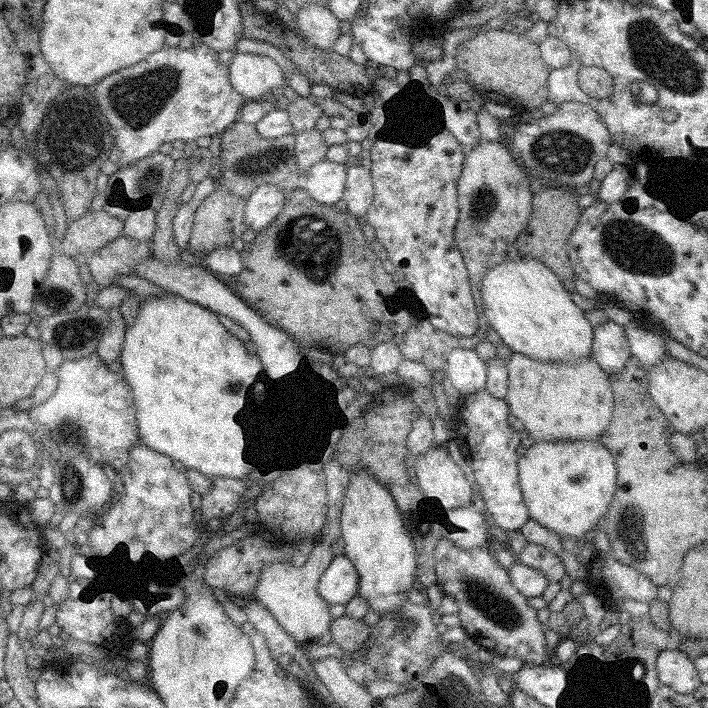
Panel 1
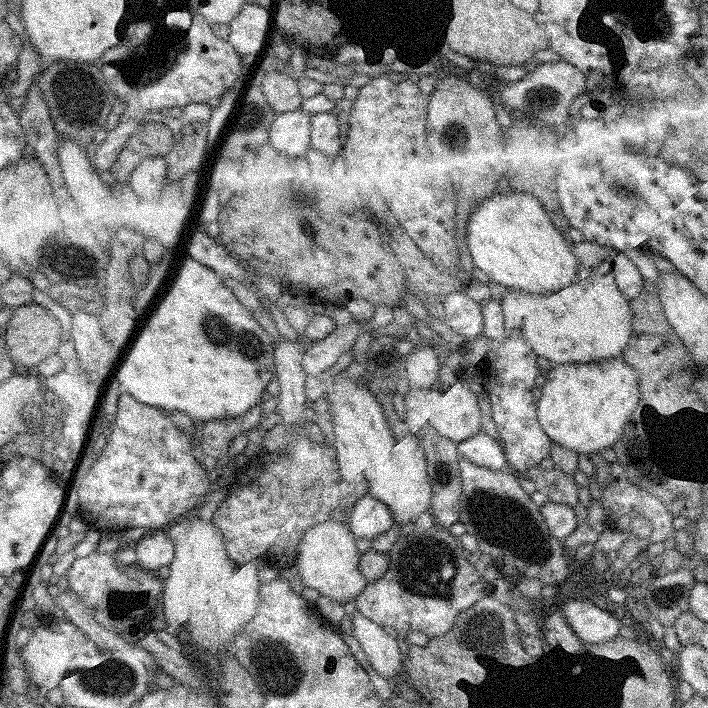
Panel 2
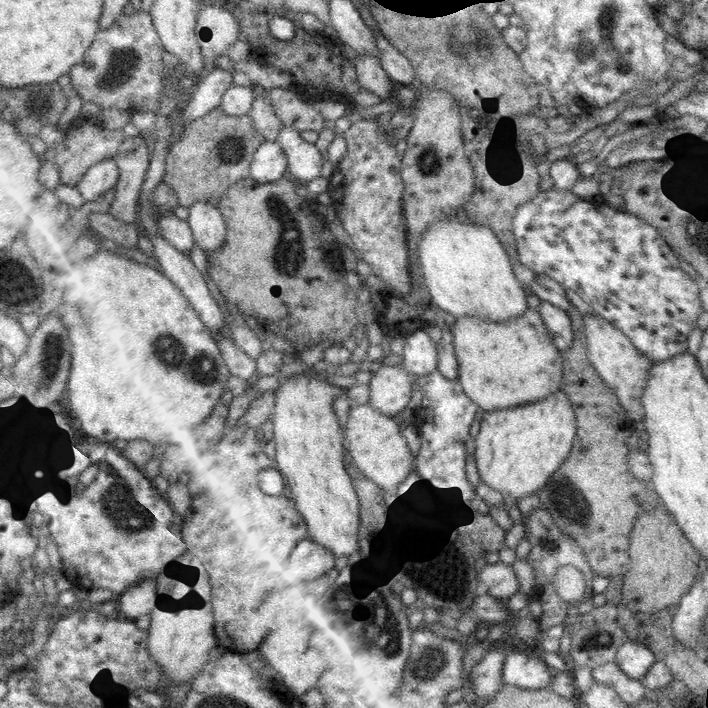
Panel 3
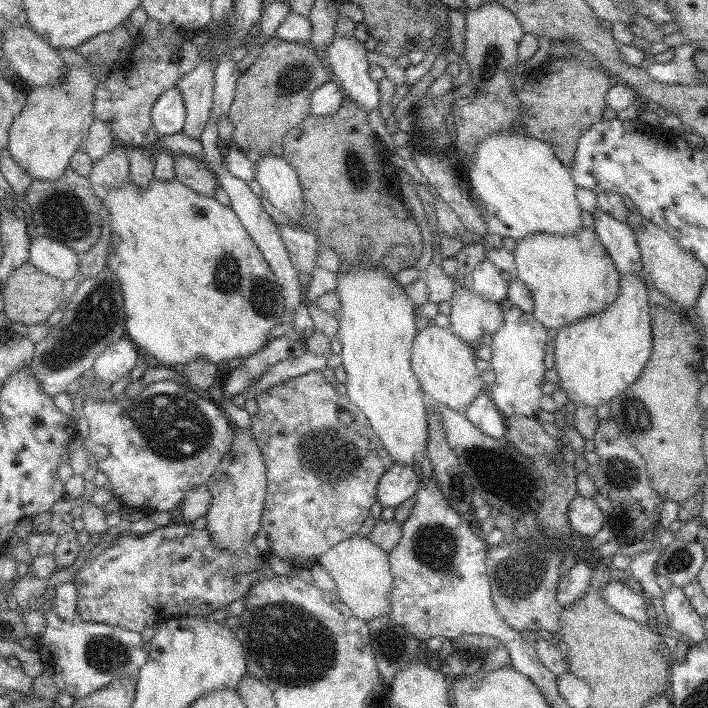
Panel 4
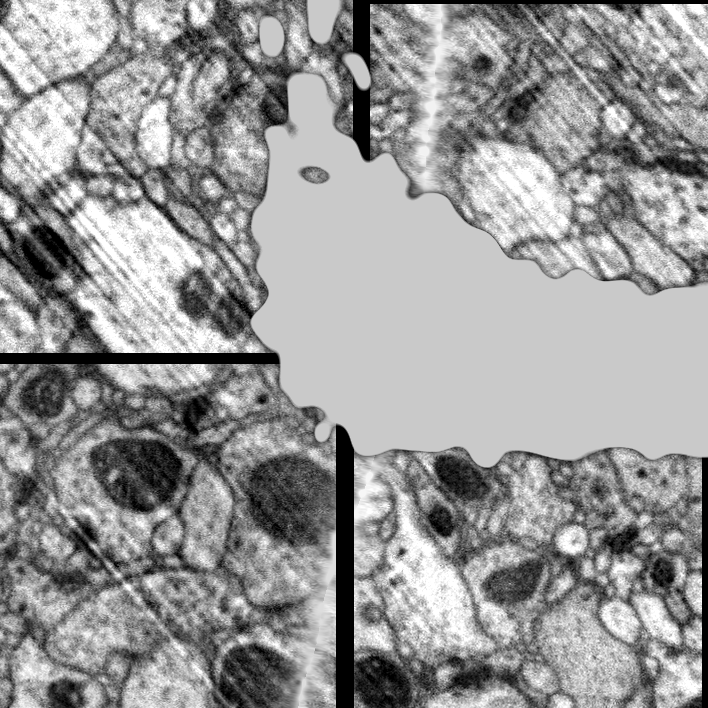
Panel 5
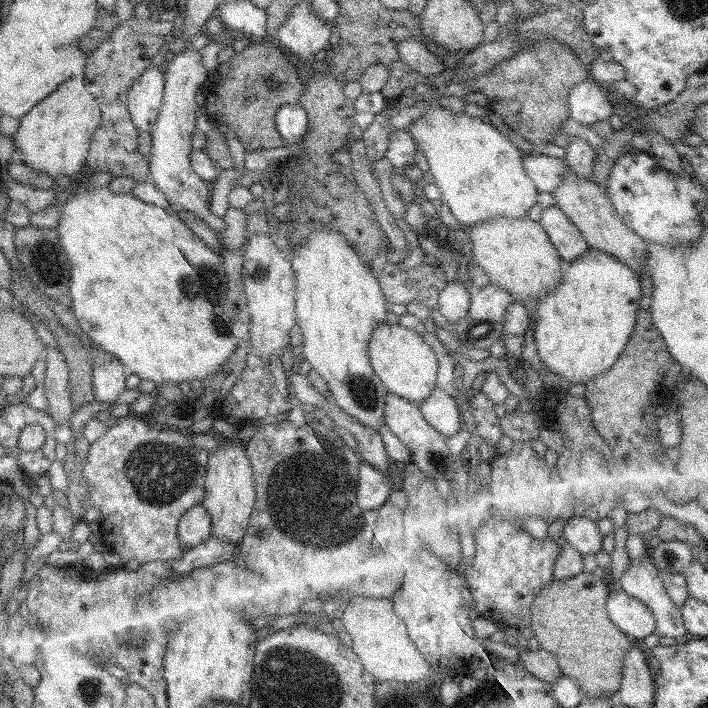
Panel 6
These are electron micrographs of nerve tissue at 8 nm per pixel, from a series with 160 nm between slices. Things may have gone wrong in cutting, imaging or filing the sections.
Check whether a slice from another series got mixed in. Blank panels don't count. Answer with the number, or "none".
none

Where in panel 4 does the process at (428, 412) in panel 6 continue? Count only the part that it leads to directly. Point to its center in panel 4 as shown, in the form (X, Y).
(482, 414)

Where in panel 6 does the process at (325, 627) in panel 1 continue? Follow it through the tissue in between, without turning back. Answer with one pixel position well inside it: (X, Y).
(381, 640)

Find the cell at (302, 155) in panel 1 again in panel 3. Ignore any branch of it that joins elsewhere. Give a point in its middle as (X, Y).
(263, 119)

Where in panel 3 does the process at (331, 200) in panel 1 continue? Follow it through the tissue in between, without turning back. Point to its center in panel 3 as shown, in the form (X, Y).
(269, 164)

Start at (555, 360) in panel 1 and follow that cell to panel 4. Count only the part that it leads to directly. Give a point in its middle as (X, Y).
(526, 191)

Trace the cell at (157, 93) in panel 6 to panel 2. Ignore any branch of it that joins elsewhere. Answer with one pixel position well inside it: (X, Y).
(147, 181)

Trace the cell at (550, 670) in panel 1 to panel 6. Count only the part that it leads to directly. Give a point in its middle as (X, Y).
(636, 622)

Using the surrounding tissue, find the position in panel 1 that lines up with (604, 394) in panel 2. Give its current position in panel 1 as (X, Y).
(585, 458)

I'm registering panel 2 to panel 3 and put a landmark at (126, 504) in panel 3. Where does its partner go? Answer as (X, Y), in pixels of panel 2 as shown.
(145, 450)

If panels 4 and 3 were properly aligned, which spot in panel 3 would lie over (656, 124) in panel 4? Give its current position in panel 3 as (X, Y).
(592, 198)

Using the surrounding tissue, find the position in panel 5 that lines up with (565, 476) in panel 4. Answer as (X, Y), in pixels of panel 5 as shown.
(545, 495)

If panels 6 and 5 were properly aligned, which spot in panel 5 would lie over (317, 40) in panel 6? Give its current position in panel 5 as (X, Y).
(330, 57)

